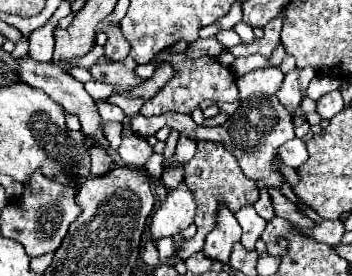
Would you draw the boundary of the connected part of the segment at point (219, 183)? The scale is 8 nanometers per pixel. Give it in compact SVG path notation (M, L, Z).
M198 141L194 157L186 163L184 169L186 169L184 183L188 185L190 193L194 195L194 201L196 201L194 223L198 227L198 233L178 247L178 257L188 259L190 255L202 251L202 243L204 243L206 235L216 225L218 209L230 207L230 211L236 213L242 207L254 205L258 201L258 185L250 183L250 179L246 179L242 175L242 171L238 171L238 163L236 163L234 155L230 155L230 151L226 151L226 147L222 147L222 143L214 143L214 141Z

